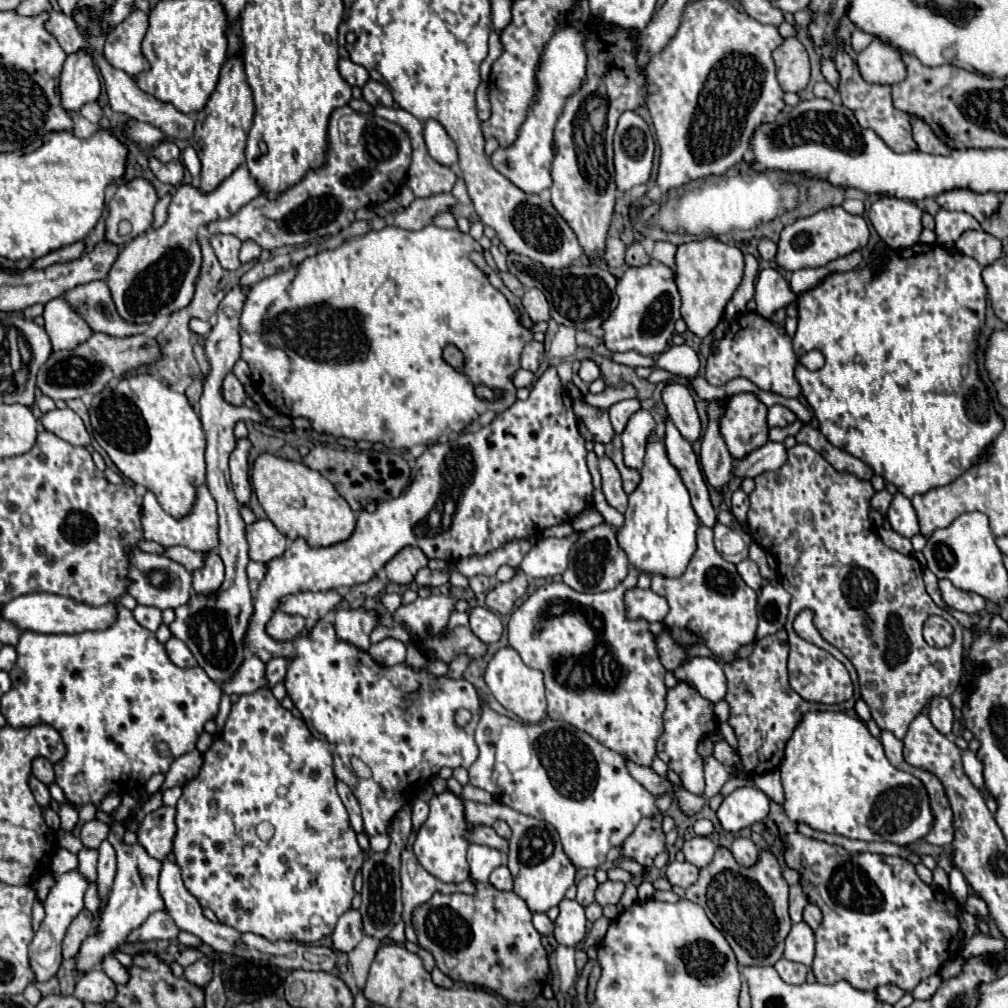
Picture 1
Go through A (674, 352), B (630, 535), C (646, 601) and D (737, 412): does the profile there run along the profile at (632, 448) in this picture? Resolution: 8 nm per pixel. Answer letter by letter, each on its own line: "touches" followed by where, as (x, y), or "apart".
A: apart
B: touches (644, 449)
C: apart
D: apart

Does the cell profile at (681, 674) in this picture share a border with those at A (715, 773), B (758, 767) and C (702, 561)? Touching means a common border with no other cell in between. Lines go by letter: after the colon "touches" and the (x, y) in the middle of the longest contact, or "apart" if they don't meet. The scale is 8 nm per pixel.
A: apart
B: touches (726, 681)
C: touches (717, 660)

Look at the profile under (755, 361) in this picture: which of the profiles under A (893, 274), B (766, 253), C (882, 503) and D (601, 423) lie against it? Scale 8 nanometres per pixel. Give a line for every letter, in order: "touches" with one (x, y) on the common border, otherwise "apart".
A: touches (797, 379)
B: apart
C: apart
D: apart

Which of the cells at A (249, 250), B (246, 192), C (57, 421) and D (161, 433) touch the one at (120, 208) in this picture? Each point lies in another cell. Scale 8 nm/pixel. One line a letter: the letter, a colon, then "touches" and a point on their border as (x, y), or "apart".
A: apart
B: touches (136, 236)
C: apart
D: apart

